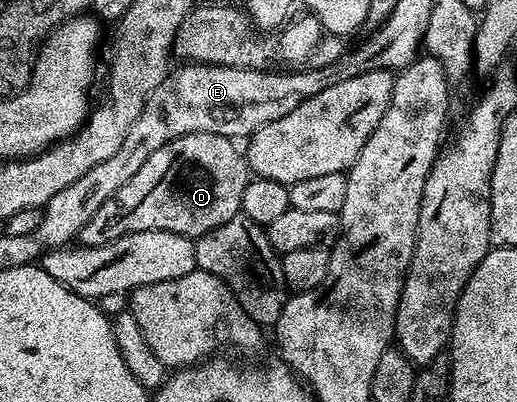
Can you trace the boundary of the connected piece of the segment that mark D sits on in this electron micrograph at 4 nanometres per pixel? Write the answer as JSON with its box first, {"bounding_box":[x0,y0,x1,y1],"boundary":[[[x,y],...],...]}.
{"bounding_box":[78,132,250,245],"boundary":[[[195,132],[179,136],[166,146],[154,150],[142,170],[118,190],[86,222],[78,237],[81,245],[105,244],[131,232],[170,230],[174,234],[198,237],[241,215],[242,190],[250,179],[247,159],[226,136]]]}

